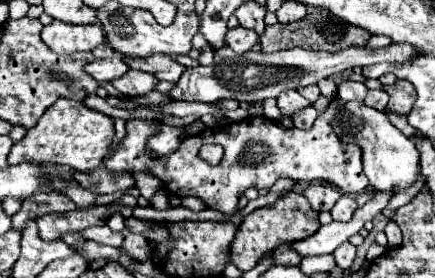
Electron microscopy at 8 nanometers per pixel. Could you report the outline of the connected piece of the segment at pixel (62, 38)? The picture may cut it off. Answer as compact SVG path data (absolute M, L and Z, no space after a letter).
M53 20L41 32L43 42L57 54L89 52L105 42L101 26L93 24L67 24Z

